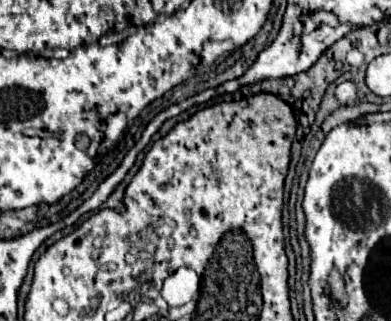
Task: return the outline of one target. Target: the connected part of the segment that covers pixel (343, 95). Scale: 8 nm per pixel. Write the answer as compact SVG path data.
M346 81L346 83L340 83L336 87L336 101L340 105L346 105L350 103L352 99L356 99L356 85L352 81Z

